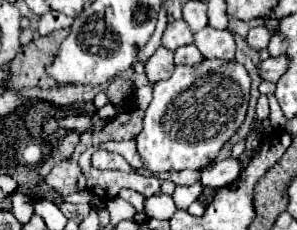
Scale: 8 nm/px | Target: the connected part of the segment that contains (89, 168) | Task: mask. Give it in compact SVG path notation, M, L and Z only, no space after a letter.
M86 150L82 152L78 164L86 176L86 188L108 200L108 198L114 198L118 194L120 188L132 188L136 192L140 192L142 196L148 196L148 194L160 194L160 186L162 186L162 180L160 178L146 178L138 172L118 172L118 170L96 170L92 164L90 164L90 158L92 158L92 150Z

